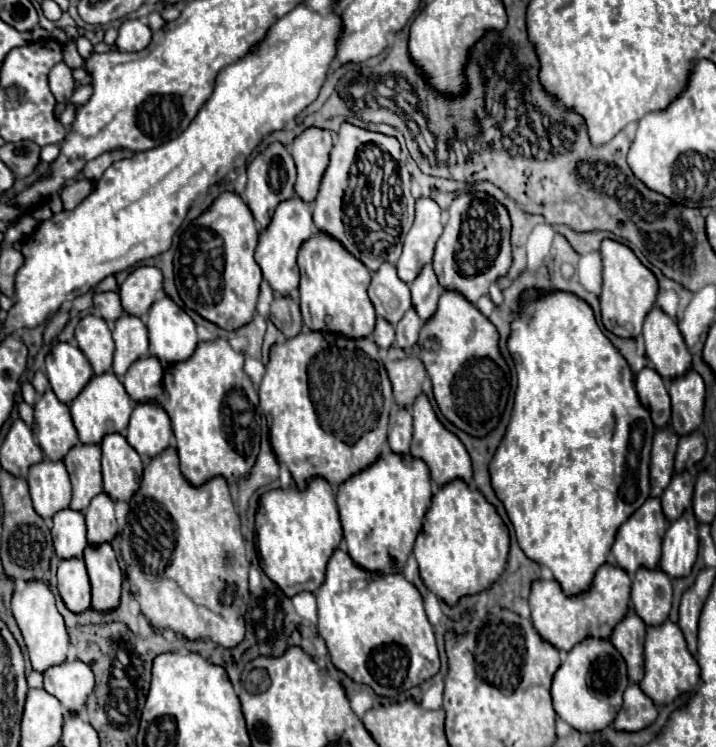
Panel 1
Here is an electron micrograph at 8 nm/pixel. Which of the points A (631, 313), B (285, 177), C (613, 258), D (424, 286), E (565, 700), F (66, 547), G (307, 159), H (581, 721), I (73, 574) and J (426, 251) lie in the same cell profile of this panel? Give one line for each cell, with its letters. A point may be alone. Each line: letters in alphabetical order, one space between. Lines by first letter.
A C
B
D
E H
F
G
I
J

